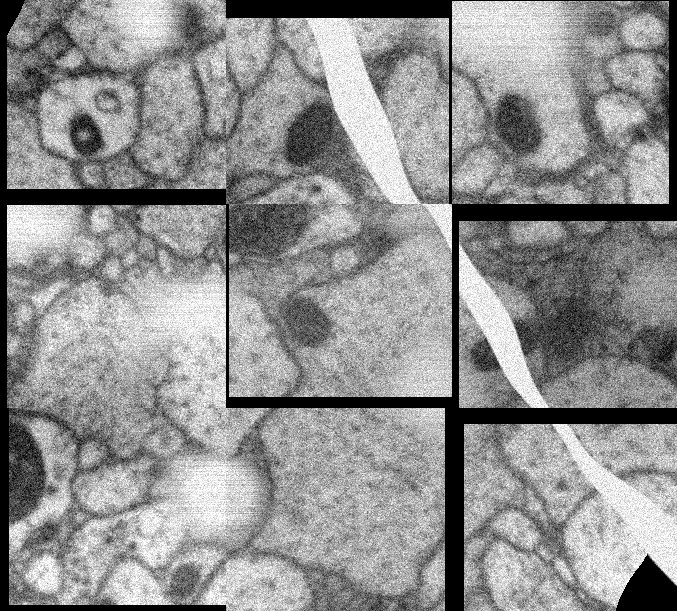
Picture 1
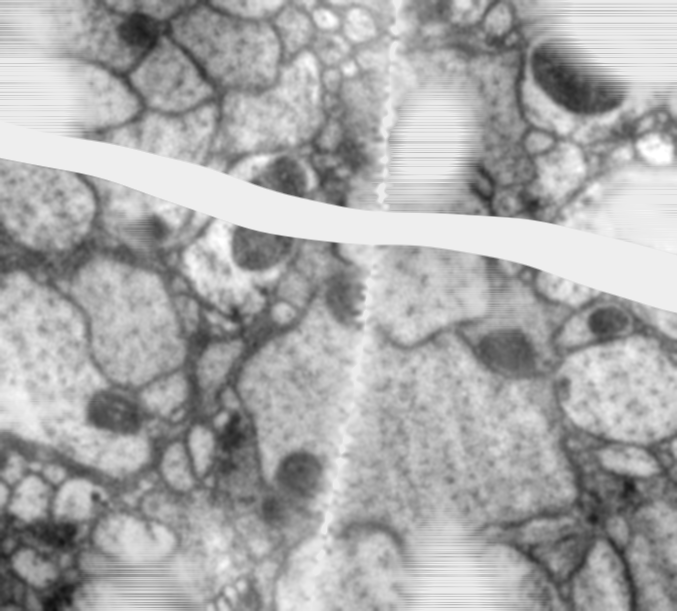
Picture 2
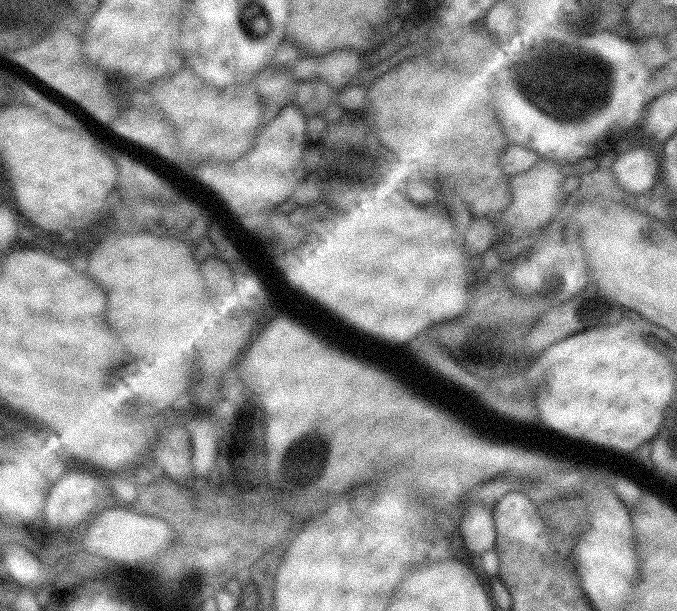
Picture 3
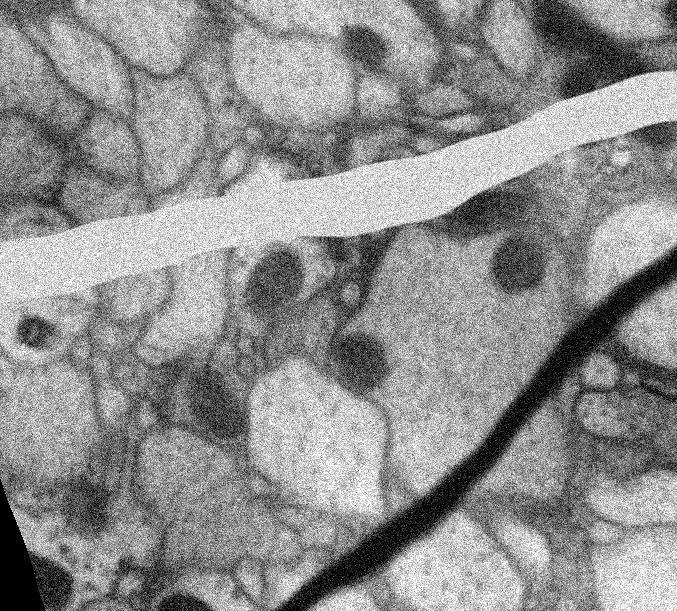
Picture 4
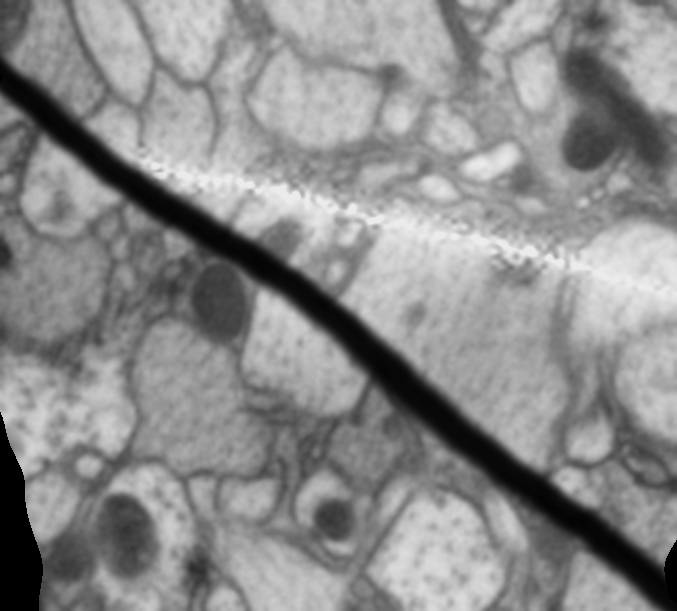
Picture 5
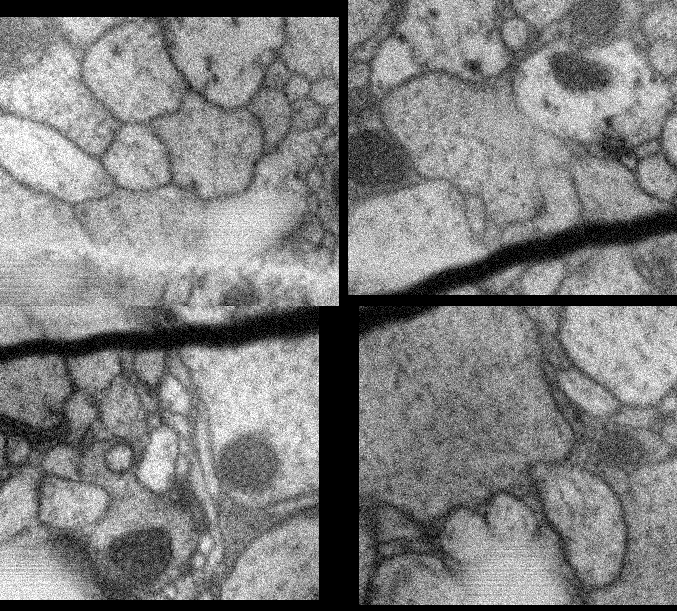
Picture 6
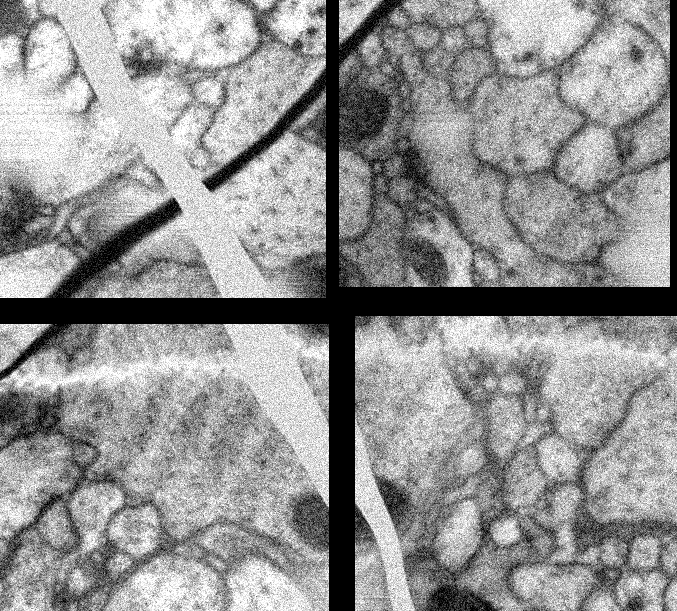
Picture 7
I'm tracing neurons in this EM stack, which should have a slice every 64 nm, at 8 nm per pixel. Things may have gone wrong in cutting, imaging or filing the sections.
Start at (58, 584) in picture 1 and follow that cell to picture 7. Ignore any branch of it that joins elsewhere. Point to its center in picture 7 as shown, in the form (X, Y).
(76, 95)

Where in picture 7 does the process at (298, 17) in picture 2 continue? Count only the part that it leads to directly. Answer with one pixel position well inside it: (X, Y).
(473, 64)

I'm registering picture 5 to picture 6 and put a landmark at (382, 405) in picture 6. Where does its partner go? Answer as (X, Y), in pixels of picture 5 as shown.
(464, 369)

